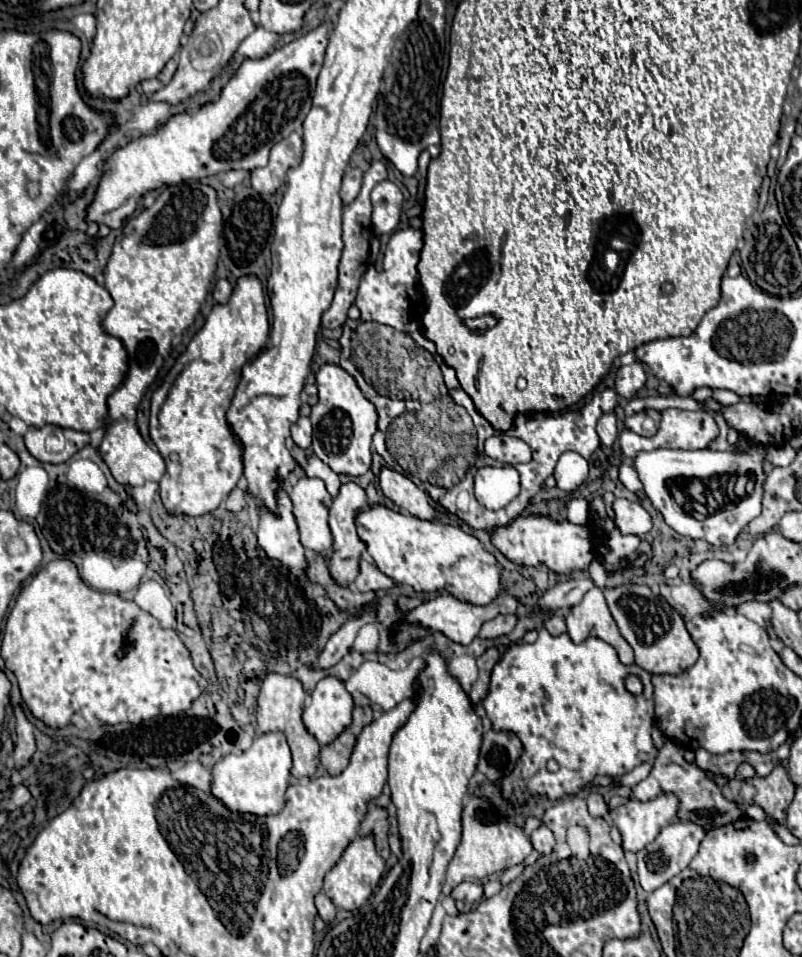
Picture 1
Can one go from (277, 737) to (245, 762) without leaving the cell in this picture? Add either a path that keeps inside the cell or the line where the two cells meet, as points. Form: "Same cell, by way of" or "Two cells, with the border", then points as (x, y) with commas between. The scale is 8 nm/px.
Same cell, by way of (259, 760)

